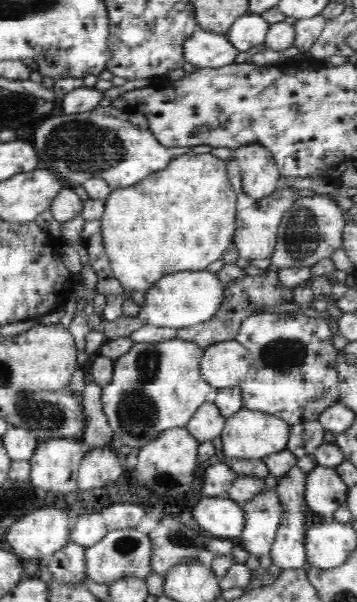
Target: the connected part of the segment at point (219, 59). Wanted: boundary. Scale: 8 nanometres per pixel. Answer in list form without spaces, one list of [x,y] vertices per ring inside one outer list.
[[[199,29],[186,41],[185,61],[196,69],[219,69],[235,64],[239,52],[227,35]]]

